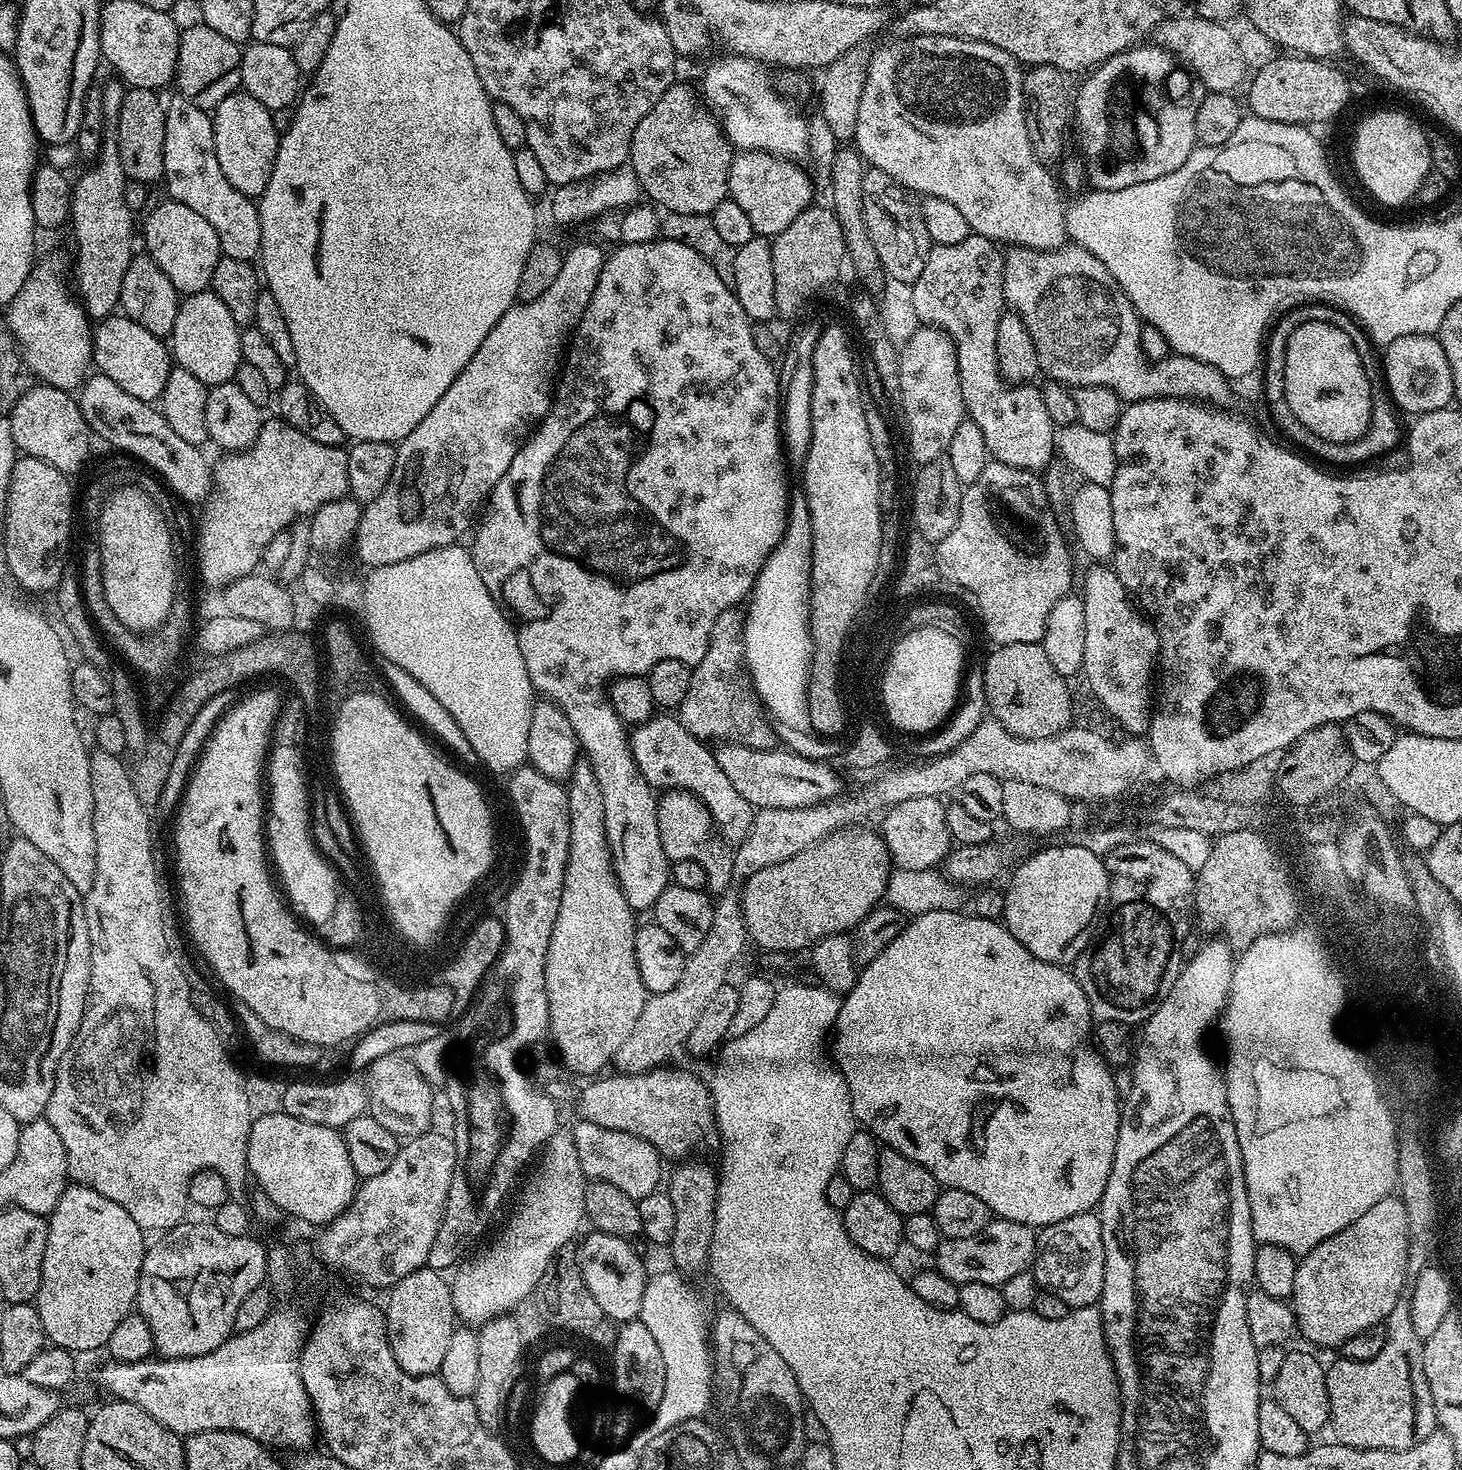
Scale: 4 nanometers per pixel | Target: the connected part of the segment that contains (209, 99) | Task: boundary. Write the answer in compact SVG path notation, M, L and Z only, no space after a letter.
M196 22L189 28L185 27L180 34L178 42L178 62L176 63L176 74L174 77L174 88L177 88L179 95L185 100L194 102L194 106L205 110L215 110L222 102L222 98L226 98L231 92L237 91L241 87L240 82L240 57L242 48L239 43L230 38L226 38L223 34L218 34L218 30L210 30L210 26L206 26L202 22Z

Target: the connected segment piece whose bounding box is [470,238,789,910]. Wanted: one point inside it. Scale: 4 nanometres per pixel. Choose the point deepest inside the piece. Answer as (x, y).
(647, 501)

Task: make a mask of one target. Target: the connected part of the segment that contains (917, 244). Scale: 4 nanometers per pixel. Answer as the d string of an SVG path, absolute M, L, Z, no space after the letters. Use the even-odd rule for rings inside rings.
M872 168L865 171L862 182L862 214L866 218L866 230L870 230L870 242L878 250L878 258L884 267L884 275L889 281L900 286L911 286L922 274L930 241L923 211L912 205L913 197L882 170ZM909 196L909 197L908 197Z

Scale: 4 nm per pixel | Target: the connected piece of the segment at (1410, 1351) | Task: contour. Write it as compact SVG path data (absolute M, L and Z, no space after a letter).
M1401 1298L1396 1309L1386 1317L1386 1342L1378 1354L1369 1360L1345 1360L1337 1358L1327 1365L1324 1377L1328 1391L1328 1419L1330 1429L1337 1441L1351 1448L1385 1448L1386 1450L1406 1450L1414 1446L1420 1434L1437 1427L1436 1408L1432 1404L1430 1382L1426 1382L1424 1369L1424 1340L1414 1330L1410 1322L1410 1299Z

